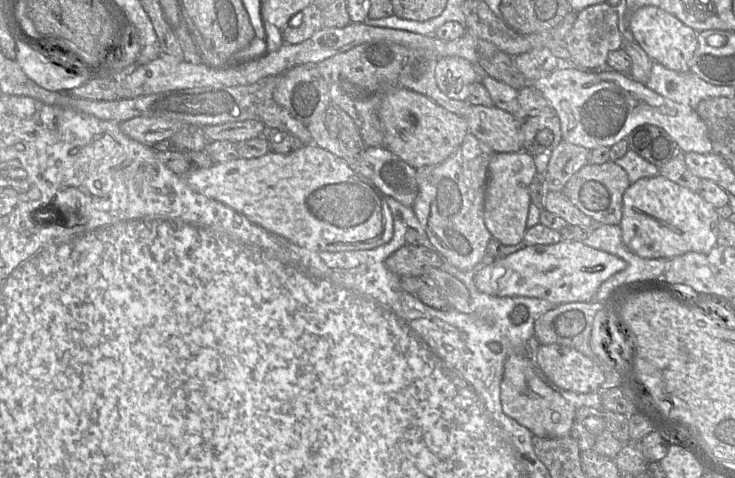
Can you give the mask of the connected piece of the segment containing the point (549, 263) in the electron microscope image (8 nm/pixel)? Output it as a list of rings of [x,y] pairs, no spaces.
[[[561,240],[556,244],[526,246],[505,258],[494,260],[476,273],[474,282],[479,291],[497,297],[535,297],[554,304],[590,302],[606,280],[626,267],[627,262],[615,255],[589,247],[581,241]]]

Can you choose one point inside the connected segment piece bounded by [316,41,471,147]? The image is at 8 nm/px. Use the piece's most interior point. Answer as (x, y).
(358, 80)

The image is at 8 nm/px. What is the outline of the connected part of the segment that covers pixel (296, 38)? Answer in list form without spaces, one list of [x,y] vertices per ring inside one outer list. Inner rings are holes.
[[[310,4],[297,12],[281,30],[283,44],[298,44],[309,39],[314,33],[323,28],[322,10]]]

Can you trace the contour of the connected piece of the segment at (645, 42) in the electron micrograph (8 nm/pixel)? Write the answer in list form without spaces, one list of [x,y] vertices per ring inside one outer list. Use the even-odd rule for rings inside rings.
[[[651,5],[639,8],[633,14],[630,26],[636,42],[654,62],[673,71],[689,72],[689,62],[698,48],[698,32],[672,14]]]

